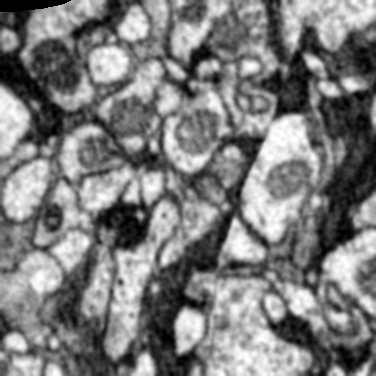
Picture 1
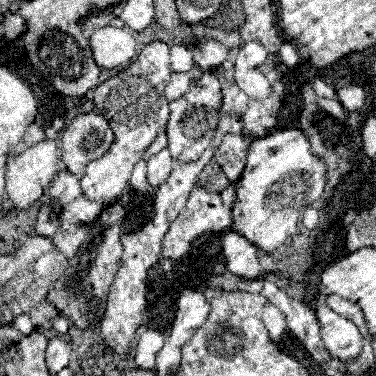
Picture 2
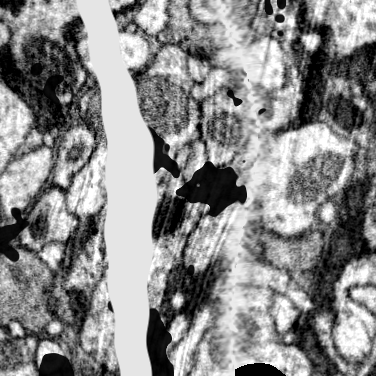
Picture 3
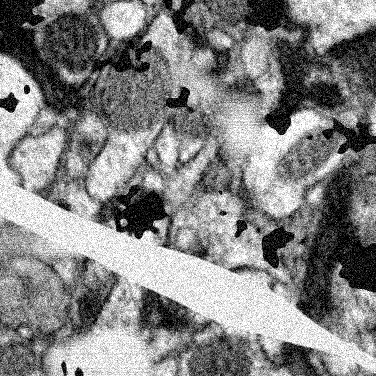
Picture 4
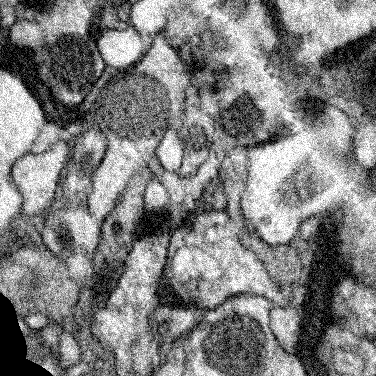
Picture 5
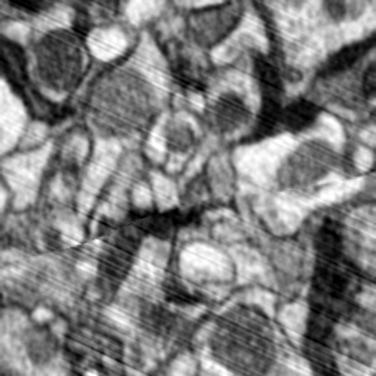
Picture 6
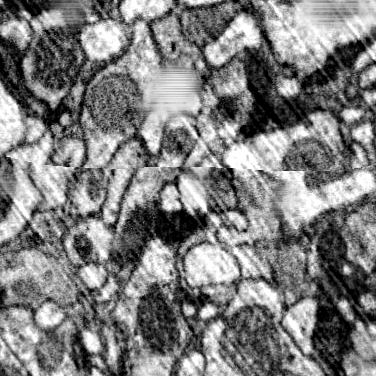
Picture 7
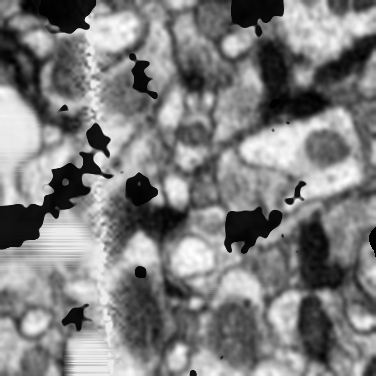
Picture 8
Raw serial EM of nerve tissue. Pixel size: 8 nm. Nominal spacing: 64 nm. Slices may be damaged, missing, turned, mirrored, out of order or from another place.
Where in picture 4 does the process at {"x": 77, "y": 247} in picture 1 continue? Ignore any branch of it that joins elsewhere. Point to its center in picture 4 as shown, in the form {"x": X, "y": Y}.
{"x": 67, "y": 269}

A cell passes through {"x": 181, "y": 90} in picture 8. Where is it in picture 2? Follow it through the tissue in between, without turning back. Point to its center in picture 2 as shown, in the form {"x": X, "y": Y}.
{"x": 160, "y": 166}

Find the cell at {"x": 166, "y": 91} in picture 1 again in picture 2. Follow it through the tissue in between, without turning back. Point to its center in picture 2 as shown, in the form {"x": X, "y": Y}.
{"x": 179, "y": 86}

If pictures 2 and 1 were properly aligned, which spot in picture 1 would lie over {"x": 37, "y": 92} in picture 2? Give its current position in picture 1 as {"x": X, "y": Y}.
{"x": 34, "y": 107}

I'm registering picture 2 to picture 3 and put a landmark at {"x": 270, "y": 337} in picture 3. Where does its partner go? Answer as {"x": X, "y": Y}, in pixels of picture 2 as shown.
{"x": 266, "y": 344}

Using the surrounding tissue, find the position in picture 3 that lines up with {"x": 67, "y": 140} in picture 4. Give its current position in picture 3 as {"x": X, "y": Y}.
{"x": 56, "y": 156}

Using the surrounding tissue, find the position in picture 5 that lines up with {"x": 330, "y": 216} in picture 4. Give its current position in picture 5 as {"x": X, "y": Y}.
{"x": 325, "y": 247}

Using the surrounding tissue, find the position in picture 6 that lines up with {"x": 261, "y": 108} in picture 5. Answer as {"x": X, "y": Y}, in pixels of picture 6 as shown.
{"x": 245, "y": 106}

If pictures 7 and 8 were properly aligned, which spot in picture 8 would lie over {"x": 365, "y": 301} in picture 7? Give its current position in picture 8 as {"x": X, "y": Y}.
{"x": 348, "y": 293}

